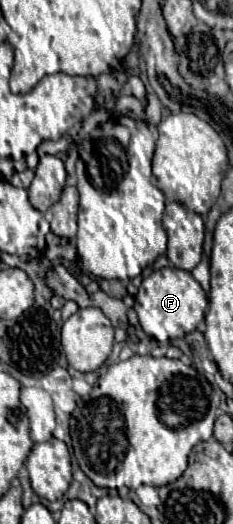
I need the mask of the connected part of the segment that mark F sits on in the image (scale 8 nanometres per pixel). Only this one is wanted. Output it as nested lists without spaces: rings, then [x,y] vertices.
[[[169,265],[153,271],[149,277],[143,279],[135,295],[133,307],[137,311],[139,325],[145,331],[145,335],[157,339],[159,343],[167,343],[175,337],[185,337],[203,321],[207,309],[207,295],[189,271],[175,269]]]

